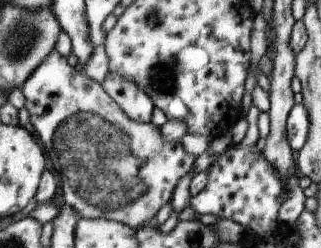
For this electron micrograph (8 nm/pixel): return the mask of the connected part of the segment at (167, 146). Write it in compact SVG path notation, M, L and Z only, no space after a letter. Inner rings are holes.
M55 48L22 83L21 89L30 114L29 122L42 141L54 172L60 174L65 203L84 219L106 218L135 229L148 225L155 221L158 210L171 202L180 178L192 173L196 155L184 151L180 141L165 139L161 128L153 123L132 120L100 83L75 71Z

